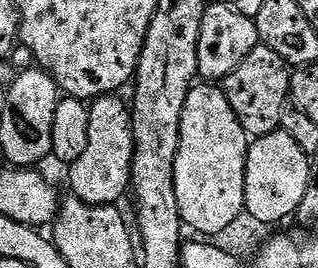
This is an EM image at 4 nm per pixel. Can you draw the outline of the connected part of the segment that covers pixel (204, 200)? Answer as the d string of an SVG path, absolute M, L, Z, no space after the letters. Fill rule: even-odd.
M198 83L191 89L184 103L180 119L180 147L176 155L176 203L180 203L180 215L187 230L195 229L195 234L213 237L218 231L235 222L236 217L244 212L244 175L246 160L250 150L251 138L247 137L232 103L228 103L225 93L214 83Z

